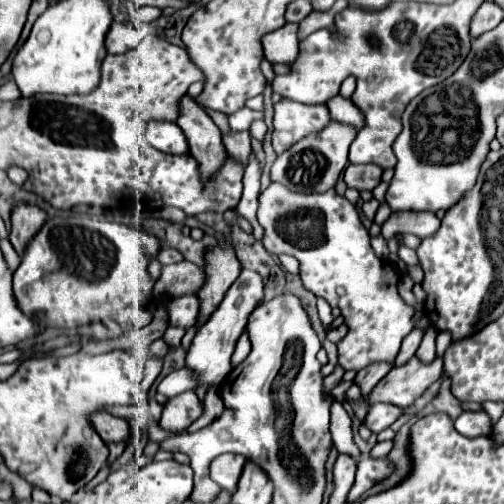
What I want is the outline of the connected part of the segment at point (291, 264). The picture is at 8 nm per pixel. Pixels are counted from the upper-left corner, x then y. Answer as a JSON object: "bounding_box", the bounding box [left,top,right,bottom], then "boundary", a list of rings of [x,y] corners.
{"bounding_box":[278,254,300,274],"boundary":[[[280,254],[278,260],[280,260],[280,264],[282,264],[282,268],[284,268],[286,272],[290,272],[290,274],[298,274],[298,272],[300,272],[300,264],[298,264],[298,260],[296,260],[294,256]]]}

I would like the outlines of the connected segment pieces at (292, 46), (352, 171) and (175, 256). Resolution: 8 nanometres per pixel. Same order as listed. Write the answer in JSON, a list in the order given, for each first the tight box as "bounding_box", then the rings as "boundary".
[{"bounding_box":[262,24,298,64],"boundary":[[[286,24],[280,30],[274,30],[262,38],[266,60],[274,64],[294,64],[298,58],[298,38],[296,38],[298,26]]]},{"bounding_box":[344,164,382,190],"boundary":[[[350,164],[344,172],[346,184],[358,190],[374,190],[380,184],[380,178],[382,178],[382,168],[372,164],[366,164],[366,166]]]},{"bounding_box":[156,248,183,266],"boundary":[[[164,248],[158,252],[156,259],[164,266],[183,260],[183,255],[176,249]]]}]

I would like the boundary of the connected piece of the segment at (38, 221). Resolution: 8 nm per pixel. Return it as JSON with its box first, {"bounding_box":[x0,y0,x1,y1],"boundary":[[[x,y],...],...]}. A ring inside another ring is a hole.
{"bounding_box":[10,204,46,256],"boundary":[[[18,204],[12,212],[12,232],[10,232],[10,242],[14,250],[22,256],[26,244],[32,240],[34,234],[38,234],[38,228],[46,222],[46,212],[28,206],[28,204]]]}

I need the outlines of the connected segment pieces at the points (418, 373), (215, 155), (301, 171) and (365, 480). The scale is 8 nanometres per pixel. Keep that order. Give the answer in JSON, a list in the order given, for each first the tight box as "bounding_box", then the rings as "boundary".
[{"bounding_box":[352,356,444,420],"boundary":[[[412,356],[402,366],[392,366],[392,370],[376,384],[368,400],[360,398],[358,402],[352,402],[354,412],[360,420],[364,420],[370,404],[376,402],[390,402],[400,408],[412,406],[416,398],[424,394],[424,390],[440,380],[444,376],[442,358],[436,356],[432,362],[422,362],[416,356]]]},{"bounding_box":[176,94,226,176],"boundary":[[[188,94],[182,98],[182,112],[178,114],[176,126],[180,126],[180,130],[184,132],[190,144],[190,152],[200,164],[202,176],[212,176],[224,164],[226,148],[222,144],[218,126]]]},{"bounding_box":[272,122,356,192],"boundary":[[[330,122],[322,132],[306,136],[296,142],[290,150],[280,154],[272,166],[272,182],[284,184],[292,192],[326,192],[332,190],[340,178],[340,172],[348,164],[348,146],[356,138],[354,128],[346,128],[344,124]]]},{"bounding_box":[348,456,394,502],"boundary":[[[362,456],[358,462],[358,472],[356,472],[356,482],[348,494],[348,502],[360,498],[366,490],[372,488],[372,484],[382,482],[394,472],[394,464],[388,458],[372,458],[372,456]]]}]

